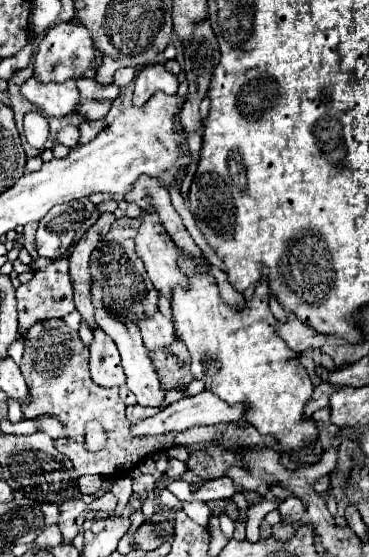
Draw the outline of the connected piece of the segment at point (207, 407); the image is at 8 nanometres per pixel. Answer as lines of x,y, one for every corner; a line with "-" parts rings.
203,390
197,396
185,396
185,398
177,400
177,402
173,402
171,406
163,408
159,414
155,414
151,418
139,420
137,424
131,426
131,432
137,438
143,438
143,436
161,436
161,434
167,434
167,432
183,432
183,430
193,428
193,426
211,426
211,424
219,424
219,422
235,422
235,420
243,418
241,416
243,412
245,410
241,406
229,406
227,402
223,402
221,398
211,394
209,390

